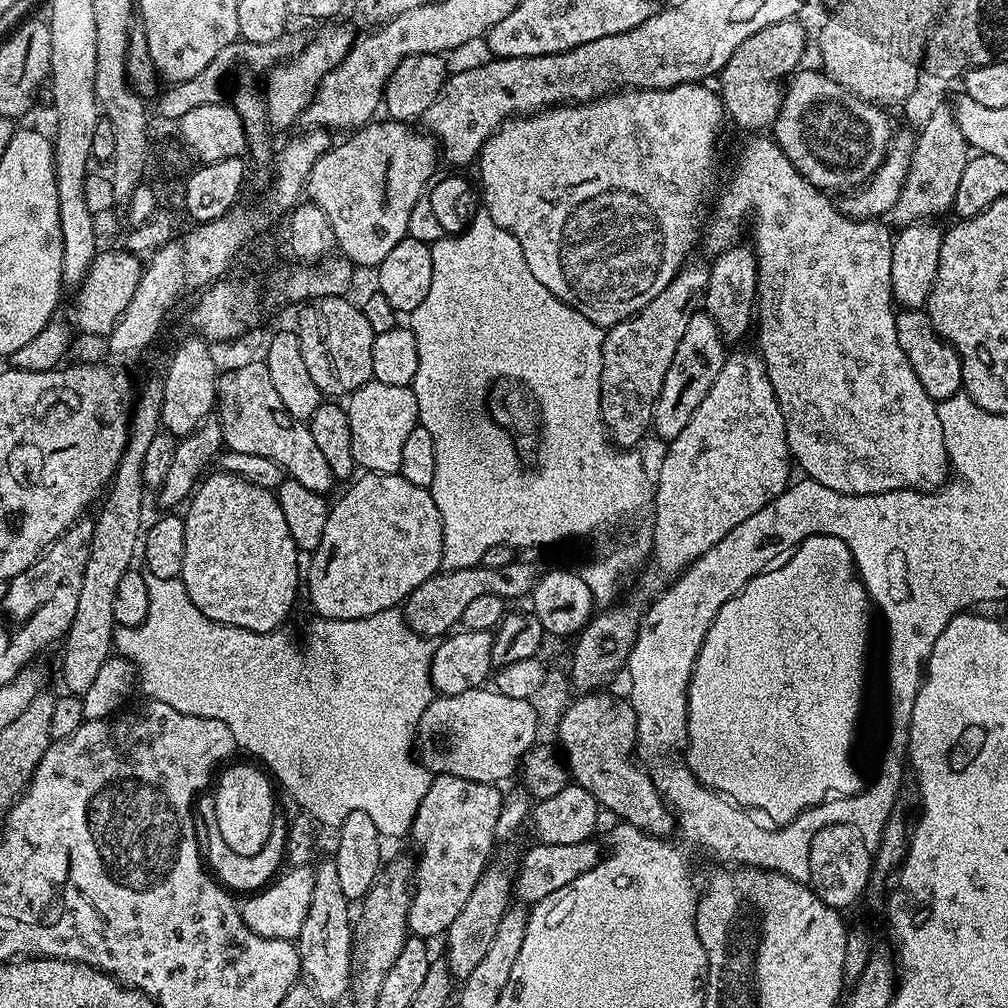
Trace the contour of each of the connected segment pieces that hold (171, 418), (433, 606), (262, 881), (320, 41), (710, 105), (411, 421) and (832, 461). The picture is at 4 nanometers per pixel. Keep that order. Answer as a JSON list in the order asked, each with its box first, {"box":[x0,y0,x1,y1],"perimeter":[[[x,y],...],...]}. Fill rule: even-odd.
[{"box":[161,334,218,438],"perimeter":[[[192,334],[189,340],[177,346],[168,364],[168,373],[163,373],[165,400],[162,402],[161,425],[177,438],[189,436],[201,420],[213,415],[216,408],[218,367],[208,348],[211,348],[209,341]]]},{"box":[402,559,538,638],"perimeter":[[[513,559],[510,566],[498,566],[494,570],[483,566],[465,566],[441,571],[431,576],[418,590],[408,595],[402,611],[404,619],[412,627],[412,631],[420,636],[440,638],[449,630],[455,629],[460,624],[462,613],[466,611],[466,605],[478,594],[494,594],[501,596],[506,602],[520,600],[531,593],[538,579],[538,568],[535,568],[528,560]],[[448,628],[448,629],[447,629]]]},{"box":[198,794,289,894],"perimeter":[[[204,794],[198,800],[198,816],[202,821],[202,836],[206,841],[206,864],[214,873],[215,879],[233,893],[252,894],[263,889],[281,871],[285,859],[285,844],[287,842],[289,821],[284,818],[284,812],[277,810],[270,821],[270,834],[259,850],[236,852],[228,840],[224,840],[224,832],[220,832],[220,812],[216,812],[214,795]],[[204,819],[204,824],[203,820]],[[208,839],[208,844],[207,840]],[[216,871],[216,872],[215,872]]]},{"box":[262,26,354,129],"perimeter":[[[332,26],[321,27],[324,29],[305,46],[304,52],[302,48],[267,73],[268,81],[263,81],[262,95],[268,108],[268,121],[273,129],[288,128],[295,120],[299,121],[303,117],[324,75],[334,70],[334,66],[338,66],[351,50],[354,43],[351,30],[328,27]]]},{"box":[480,82,726,330],"perimeter":[[[697,82],[678,84],[673,88],[617,90],[582,104],[541,108],[538,112],[505,120],[480,148],[480,188],[484,191],[484,204],[488,207],[485,208],[486,214],[495,224],[518,238],[518,246],[522,246],[522,254],[526,254],[526,266],[530,266],[530,274],[534,274],[534,278],[538,278],[538,282],[542,282],[550,294],[605,330],[654,302],[654,298],[658,298],[658,294],[670,286],[670,282],[691,257],[688,255],[696,244],[696,227],[700,224],[700,203],[704,200],[704,191],[712,180],[712,167],[716,164],[716,139],[720,136],[720,127],[726,124],[724,101],[713,89],[711,92],[708,86],[707,83]]]},{"box":[346,379,418,473],"perimeter":[[[371,379],[358,391],[347,397],[346,407],[350,418],[350,438],[354,458],[365,473],[399,473],[402,466],[402,445],[410,430],[418,427],[418,398],[409,386],[386,386],[386,382]]]},{"box":[712,134,950,496],"perimeter":[[[756,134],[744,144],[740,157],[736,160],[736,169],[728,180],[728,188],[720,192],[716,200],[716,217],[712,220],[712,232],[722,239],[731,241],[736,227],[743,222],[744,216],[756,212],[756,302],[758,305],[758,328],[760,324],[760,345],[758,351],[763,357],[766,374],[773,387],[773,392],[780,403],[785,418],[785,438],[791,459],[798,465],[805,477],[817,480],[822,486],[830,486],[830,490],[838,490],[851,496],[873,496],[883,492],[896,492],[899,488],[913,490],[935,490],[945,483],[950,476],[950,465],[946,454],[946,442],[942,422],[938,422],[937,401],[922,390],[922,382],[918,382],[918,374],[914,374],[910,361],[902,346],[898,346],[898,330],[896,329],[896,313],[890,286],[890,258],[892,257],[893,229],[888,229],[879,219],[855,220],[853,216],[845,216],[835,203],[827,200],[825,193],[812,185],[786,158],[786,154],[775,139],[764,134]]]}]

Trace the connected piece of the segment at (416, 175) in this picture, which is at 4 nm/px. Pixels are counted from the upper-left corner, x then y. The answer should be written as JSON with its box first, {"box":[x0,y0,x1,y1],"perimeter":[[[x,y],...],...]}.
{"box":[306,118,438,270],"perimeter":[[[384,118],[381,124],[376,123],[369,122],[363,128],[355,129],[349,135],[352,137],[341,144],[340,141],[333,143],[328,152],[314,162],[306,187],[307,199],[316,204],[322,214],[326,214],[344,259],[369,270],[380,265],[382,258],[386,258],[386,254],[390,254],[390,250],[394,250],[394,246],[398,246],[398,242],[408,235],[410,210],[414,210],[414,202],[418,202],[429,178],[438,172],[438,145],[427,131],[391,118]]]}

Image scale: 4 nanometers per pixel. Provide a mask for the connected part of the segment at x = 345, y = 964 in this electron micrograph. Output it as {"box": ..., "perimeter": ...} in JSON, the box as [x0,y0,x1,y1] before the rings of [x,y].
{"box":[294,858,354,1005],"perimeter":[[[328,858],[314,868],[314,890],[310,897],[310,910],[306,910],[306,922],[302,922],[300,935],[294,943],[300,956],[300,970],[303,979],[318,994],[321,1005],[336,1004],[344,995],[349,995],[354,975],[354,920],[348,917],[350,902],[346,894],[342,894],[342,886],[338,879],[338,866],[335,859]]]}

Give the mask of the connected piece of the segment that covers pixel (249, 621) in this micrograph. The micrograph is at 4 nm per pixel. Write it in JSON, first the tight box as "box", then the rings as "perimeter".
{"box":[178,470,302,632],"perimeter":[[[216,470],[205,475],[204,479],[200,481],[196,491],[187,501],[187,508],[188,512],[183,513],[184,525],[186,526],[186,558],[182,558],[182,570],[178,578],[186,586],[186,594],[190,594],[190,602],[194,602],[194,606],[198,606],[198,610],[202,610],[202,614],[206,614],[206,618],[219,624],[229,624],[235,628],[251,632],[277,631],[283,625],[280,623],[291,614],[292,607],[296,604],[296,591],[299,588],[301,591],[302,564],[296,561],[298,549],[294,538],[290,538],[290,526],[286,526],[286,518],[282,514],[282,506],[278,506],[275,491],[262,486],[254,486],[248,480],[243,480],[242,477],[236,476],[232,472]]]}

